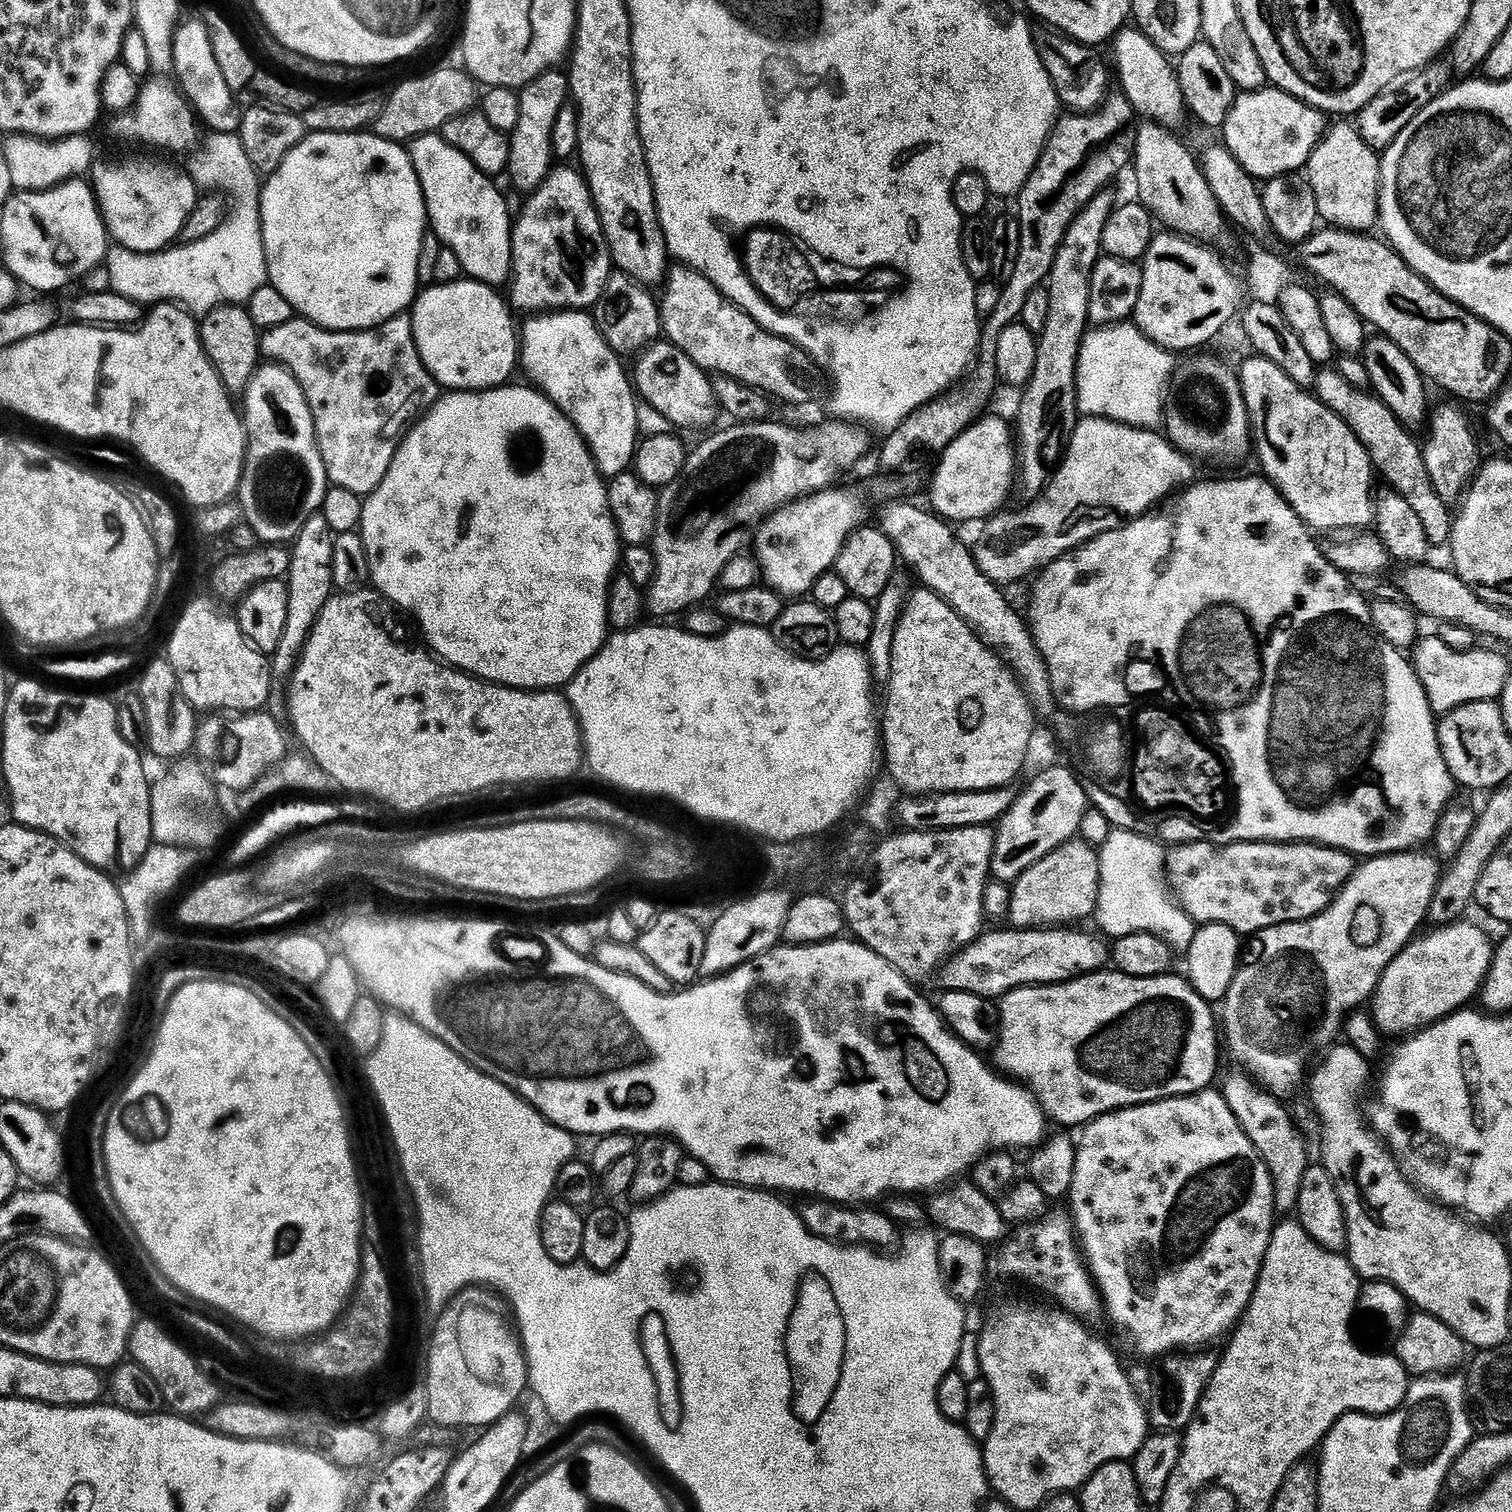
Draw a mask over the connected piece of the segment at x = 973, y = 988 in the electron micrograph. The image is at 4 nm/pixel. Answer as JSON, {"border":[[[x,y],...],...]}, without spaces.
{"border":[[[1052,926],[1047,930],[985,931],[947,961],[948,973],[944,976],[943,987],[985,998],[1003,998],[1015,988],[1064,984],[1077,976],[1101,971],[1110,960],[1109,945],[1104,945],[1099,935],[1091,936],[1074,929],[1072,926]]]}

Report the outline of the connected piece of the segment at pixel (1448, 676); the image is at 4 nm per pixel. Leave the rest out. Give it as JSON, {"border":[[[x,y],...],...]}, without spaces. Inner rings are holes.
{"border":[[[1437,638],[1423,640],[1415,645],[1414,667],[1417,678],[1426,690],[1433,713],[1452,712],[1458,706],[1479,700],[1499,701],[1506,682],[1510,679],[1510,672],[1507,662],[1498,653],[1483,652],[1480,646],[1460,652]]]}

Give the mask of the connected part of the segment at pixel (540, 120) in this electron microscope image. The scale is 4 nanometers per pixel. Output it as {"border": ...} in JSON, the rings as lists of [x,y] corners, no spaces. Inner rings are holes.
{"border":[[[553,70],[539,76],[537,80],[531,80],[518,92],[520,98],[520,117],[518,126],[510,133],[510,158],[508,159],[507,179],[512,179],[512,184],[523,194],[531,194],[540,187],[540,183],[548,176],[554,167],[554,153],[552,149],[552,135],[554,134],[555,123],[558,122],[559,112],[569,103],[570,89],[568,77],[563,71]]]}

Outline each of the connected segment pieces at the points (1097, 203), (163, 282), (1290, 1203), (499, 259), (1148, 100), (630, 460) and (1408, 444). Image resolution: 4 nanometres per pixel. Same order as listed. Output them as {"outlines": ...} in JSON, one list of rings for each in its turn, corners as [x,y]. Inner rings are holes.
{"outlines":[[[[1108,191],[1097,193],[1067,228],[1046,281],[1048,307],[1045,309],[1045,320],[1036,347],[1034,374],[1021,393],[1023,396],[1016,414],[1016,424],[1014,420],[1017,457],[1023,469],[1036,468],[1042,460],[1042,452],[1048,440],[1046,414],[1050,400],[1062,396],[1065,429],[1075,428],[1080,421],[1076,391],[1077,358],[1089,327],[1089,278],[1092,277],[1093,267],[1103,255],[1102,232],[1116,207],[1114,196]]],[[[227,132],[208,134],[204,145],[189,158],[186,171],[197,189],[204,191],[205,188],[205,193],[228,196],[226,211],[214,234],[193,244],[181,243],[180,248],[172,246],[162,252],[132,252],[129,248],[109,247],[107,287],[141,306],[170,303],[192,314],[207,314],[213,308],[225,306],[247,305],[254,290],[269,283],[260,229],[262,177],[254,170],[250,158],[246,158],[239,135]]],[[[1243,1075],[1240,1076],[1225,1082],[1224,1088],[1222,1087],[1224,1101],[1230,1106],[1234,1118],[1238,1118],[1242,1130],[1266,1162],[1274,1186],[1274,1206],[1277,1213],[1295,1213],[1302,1190],[1302,1178],[1310,1166],[1308,1144],[1304,1141],[1303,1134],[1296,1129],[1291,1114],[1280,1105],[1283,1103],[1271,1092],[1261,1090],[1255,1083],[1249,1082]]],[[[429,134],[418,136],[410,144],[412,165],[418,174],[422,186],[424,204],[428,207],[427,223],[436,231],[436,236],[443,247],[449,248],[458,258],[463,275],[474,281],[491,286],[507,285],[512,275],[512,225],[513,217],[508,217],[508,204],[504,196],[495,188],[493,181],[479,172],[454,146],[444,141],[443,135]]],[[[1128,26],[1116,33],[1116,68],[1120,71],[1120,84],[1125,98],[1132,104],[1133,113],[1145,121],[1158,124],[1162,128],[1176,130],[1186,117],[1184,95],[1180,89],[1177,69],[1170,65],[1169,57],[1150,42],[1143,32]]],[[[557,310],[551,314],[536,314],[522,326],[522,343],[519,345],[519,363],[524,364],[524,368],[537,380],[539,391],[543,392],[565,416],[571,420],[573,426],[579,430],[581,436],[584,438],[584,443],[588,445],[588,451],[592,453],[592,459],[596,461],[596,467],[600,469],[600,475],[605,478],[613,476],[621,476],[623,472],[629,471],[633,467],[636,458],[636,449],[638,447],[638,435],[636,431],[640,428],[640,412],[636,409],[636,400],[638,404],[638,396],[634,391],[633,381],[624,373],[625,361],[621,359],[617,352],[610,347],[606,342],[606,338],[600,333],[600,328],[596,324],[595,319],[587,311],[584,310]]],[[[1320,370],[1316,374],[1314,392],[1324,405],[1347,422],[1354,430],[1354,434],[1364,443],[1364,449],[1372,457],[1375,467],[1384,471],[1384,476],[1390,488],[1401,495],[1409,506],[1418,514],[1419,521],[1426,532],[1426,538],[1432,546],[1449,543],[1454,516],[1449,505],[1434,490],[1430,482],[1430,474],[1426,470],[1426,462],[1421,445],[1411,431],[1400,423],[1400,419],[1391,412],[1375,395],[1359,392],[1350,382],[1340,377],[1339,371]],[[1332,371],[1332,372],[1328,372]]]]}

